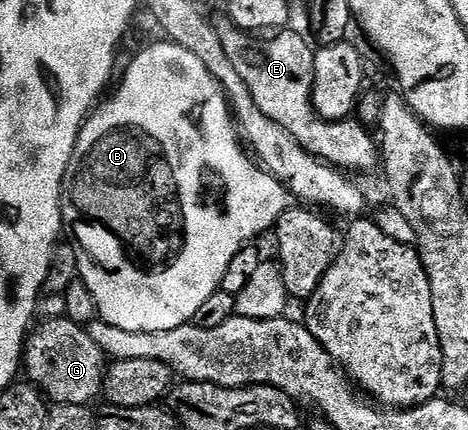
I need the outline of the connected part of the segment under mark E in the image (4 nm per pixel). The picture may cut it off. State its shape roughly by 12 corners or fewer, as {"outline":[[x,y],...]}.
{"outline":[[214,25],[258,110],[349,173],[381,167],[359,119],[312,105],[316,54],[301,33]]}

